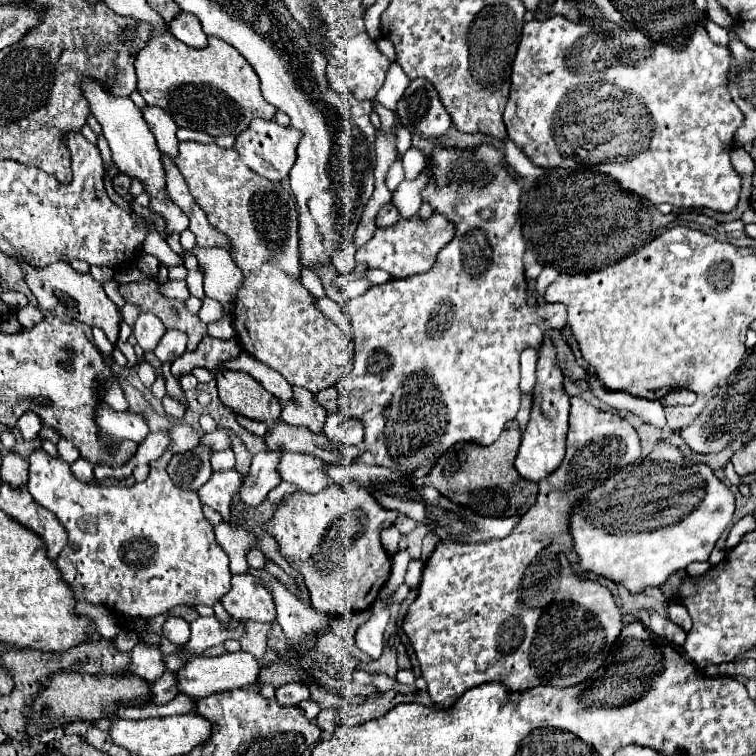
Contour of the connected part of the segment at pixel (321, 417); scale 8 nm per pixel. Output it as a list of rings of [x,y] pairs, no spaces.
[[[294,387],[294,397],[282,409],[280,419],[288,425],[306,427],[312,433],[320,433],[326,421],[326,409],[314,401],[312,393],[308,393],[306,389]]]

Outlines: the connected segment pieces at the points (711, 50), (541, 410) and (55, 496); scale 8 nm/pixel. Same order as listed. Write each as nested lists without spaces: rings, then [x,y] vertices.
[[[550,17],[546,21],[530,21],[524,25],[520,45],[512,63],[512,75],[510,75],[510,97],[504,111],[504,125],[508,129],[510,139],[524,149],[524,153],[530,157],[530,161],[544,169],[576,169],[576,167],[590,167],[594,171],[606,173],[614,177],[622,187],[628,191],[634,191],[638,195],[644,195],[652,205],[670,203],[674,207],[706,207],[712,211],[728,213],[736,207],[738,195],[740,195],[740,175],[734,171],[730,163],[730,151],[734,147],[734,133],[742,123],[742,111],[736,107],[736,103],[730,97],[728,91],[728,79],[726,71],[730,67],[732,55],[728,47],[716,45],[710,41],[704,27],[696,27],[692,33],[692,39],[682,47],[670,47],[664,43],[654,43],[652,39],[644,37],[636,27],[628,25],[626,29],[618,29],[614,23],[608,21],[594,21],[590,25],[586,23],[572,23],[566,17]]]
[[[544,337],[542,347],[538,349],[538,369],[536,369],[536,387],[534,387],[534,405],[532,405],[532,415],[526,433],[522,435],[518,459],[516,459],[516,469],[518,473],[528,479],[538,483],[540,479],[548,477],[556,467],[562,463],[564,453],[566,453],[566,431],[568,431],[568,393],[562,389],[562,373],[554,363],[556,351],[550,341],[550,337]]]
[[[40,449],[30,455],[28,491],[42,507],[54,511],[68,531],[68,545],[62,549],[56,567],[78,601],[106,605],[116,611],[116,615],[134,621],[152,619],[176,605],[212,607],[226,591],[230,591],[232,575],[228,571],[228,555],[216,543],[214,529],[202,513],[198,495],[194,491],[190,493],[176,487],[166,469],[152,467],[146,481],[134,483],[132,487],[102,487],[74,479],[70,473],[70,463],[50,457]]]

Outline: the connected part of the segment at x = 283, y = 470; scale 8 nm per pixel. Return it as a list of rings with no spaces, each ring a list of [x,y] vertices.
[[[284,453],[276,471],[280,473],[282,481],[296,485],[300,491],[318,493],[330,483],[330,479],[322,475],[322,467],[324,463],[318,463],[318,459],[310,459],[310,455]]]

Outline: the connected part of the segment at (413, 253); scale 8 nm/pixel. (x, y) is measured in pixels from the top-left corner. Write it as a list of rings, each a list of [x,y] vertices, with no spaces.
[[[434,213],[428,221],[422,221],[418,215],[412,219],[400,219],[394,227],[378,229],[374,237],[356,253],[358,263],[368,263],[368,267],[384,269],[396,279],[424,273],[436,263],[438,251],[452,239],[454,227],[448,219]]]

